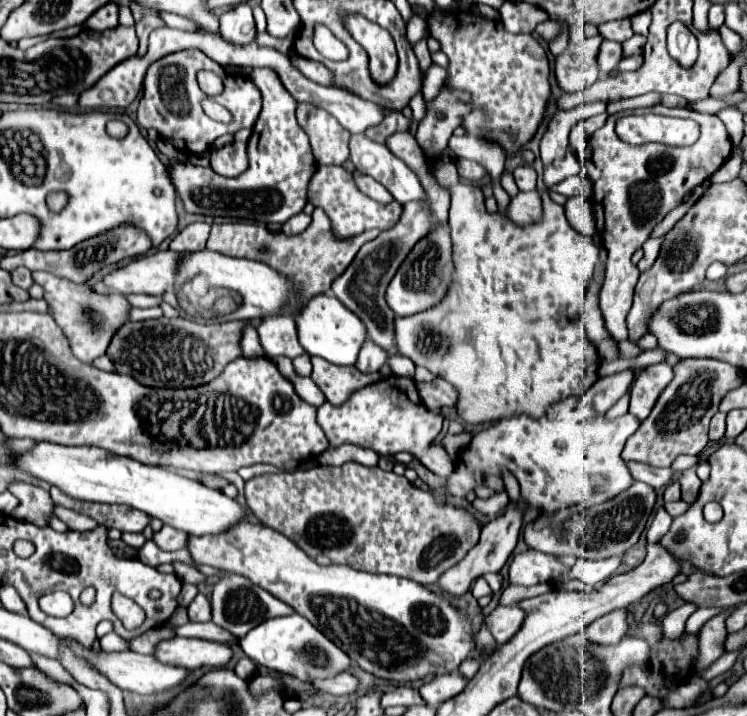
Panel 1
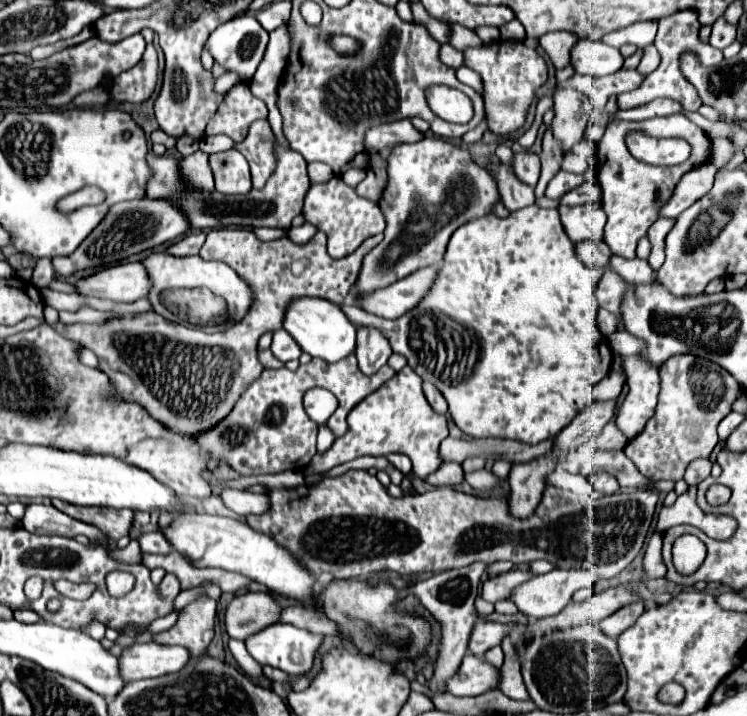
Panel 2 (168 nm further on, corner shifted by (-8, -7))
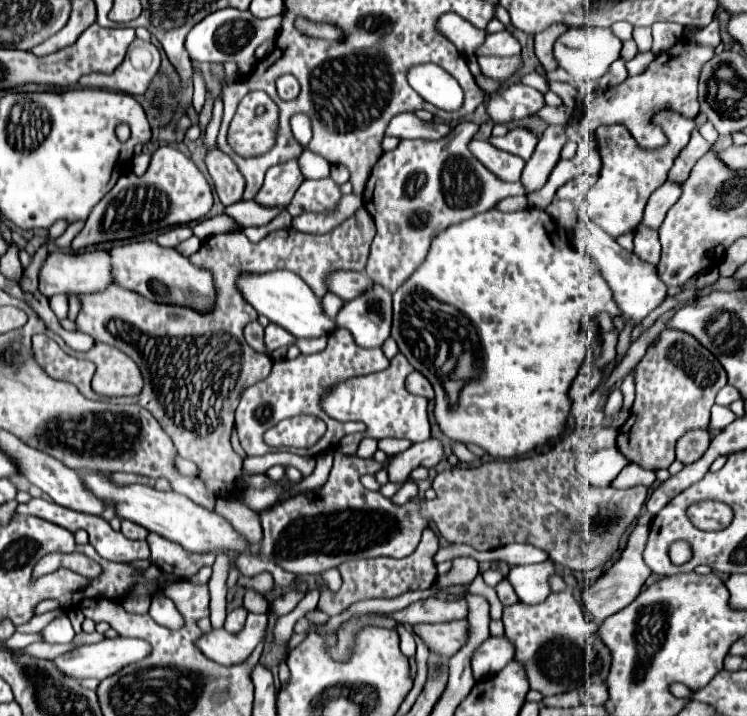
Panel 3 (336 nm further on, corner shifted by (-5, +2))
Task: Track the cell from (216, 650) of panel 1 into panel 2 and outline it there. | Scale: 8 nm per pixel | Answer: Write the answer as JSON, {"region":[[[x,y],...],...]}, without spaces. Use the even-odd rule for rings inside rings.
{"region":[[[131,644],[123,648],[123,654],[119,656],[119,672],[123,674],[123,682],[133,682],[133,680],[145,680],[145,678],[155,678],[163,676],[169,672],[181,670],[181,666],[187,662],[189,654],[181,646],[159,646],[159,644]]]}

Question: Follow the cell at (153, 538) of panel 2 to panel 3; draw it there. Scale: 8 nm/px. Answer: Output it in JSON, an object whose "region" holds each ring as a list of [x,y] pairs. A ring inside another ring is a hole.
{"region":[[[122,519],[122,533],[124,533],[128,539],[146,539],[150,531],[144,529],[144,527],[140,527],[140,525],[136,525],[136,523],[132,523],[132,521]]]}

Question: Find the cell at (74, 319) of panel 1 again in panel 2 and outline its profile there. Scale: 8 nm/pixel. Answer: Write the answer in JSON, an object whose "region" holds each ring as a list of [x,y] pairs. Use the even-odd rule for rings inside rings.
{"region":[[[41,258],[41,260],[37,260],[37,268],[35,268],[35,272],[33,272],[31,282],[33,282],[37,288],[45,288],[53,278],[55,278],[55,276],[53,276],[51,258]]]}

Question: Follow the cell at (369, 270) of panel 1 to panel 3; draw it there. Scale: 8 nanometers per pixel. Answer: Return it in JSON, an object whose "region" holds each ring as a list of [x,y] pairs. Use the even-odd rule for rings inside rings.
{"region":[[[462,121],[452,131],[436,141],[416,139],[416,141],[400,141],[394,151],[384,153],[378,163],[372,169],[372,175],[364,189],[364,207],[374,217],[378,235],[372,241],[366,273],[368,277],[398,277],[406,275],[410,277],[424,257],[428,255],[432,239],[442,233],[446,227],[460,223],[464,219],[470,219],[482,211],[492,209],[498,201],[514,195],[526,195],[526,189],[522,183],[504,183],[494,173],[490,173],[468,149],[468,143],[472,141],[474,133],[478,131],[476,123]]]}

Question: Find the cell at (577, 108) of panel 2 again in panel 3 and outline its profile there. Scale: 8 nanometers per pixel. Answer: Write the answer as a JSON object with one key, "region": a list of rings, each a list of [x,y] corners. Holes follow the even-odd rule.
{"region":[[[548,125],[542,139],[538,141],[534,155],[530,161],[526,161],[524,173],[522,173],[522,183],[528,193],[540,189],[548,181],[548,175],[552,173],[554,165],[560,159],[560,151],[564,143],[568,141],[568,135],[564,133],[562,125]]]}

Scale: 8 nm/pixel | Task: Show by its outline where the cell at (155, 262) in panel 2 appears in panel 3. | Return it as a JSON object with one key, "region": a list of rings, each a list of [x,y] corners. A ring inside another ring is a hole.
{"region":[[[149,239],[133,240],[125,244],[117,244],[110,251],[112,255],[112,273],[114,279],[120,287],[130,289],[140,293],[142,297],[154,299],[158,303],[174,303],[174,305],[184,305],[190,309],[196,309],[198,313],[208,311],[208,297],[216,301],[216,285],[214,285],[214,275],[210,269],[196,267],[190,263],[188,257],[178,253],[176,249],[156,245],[156,241]],[[152,279],[160,281],[168,287],[170,295],[168,297],[158,297],[152,293]]]}

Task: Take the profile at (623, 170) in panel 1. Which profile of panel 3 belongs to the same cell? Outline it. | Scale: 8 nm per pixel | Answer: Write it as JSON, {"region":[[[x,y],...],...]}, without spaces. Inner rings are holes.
{"region":[[[660,111],[654,117],[654,123],[660,125],[668,137],[668,147],[662,147],[656,151],[640,149],[634,137],[628,133],[628,129],[624,129],[624,125],[604,125],[604,127],[598,127],[596,131],[598,149],[602,157],[602,171],[600,171],[598,183],[588,191],[584,207],[590,219],[614,239],[624,233],[636,231],[636,227],[644,217],[644,207],[650,193],[666,181],[674,159],[688,145],[688,139],[694,127],[692,119],[680,117],[680,113],[672,113],[672,111]]]}

